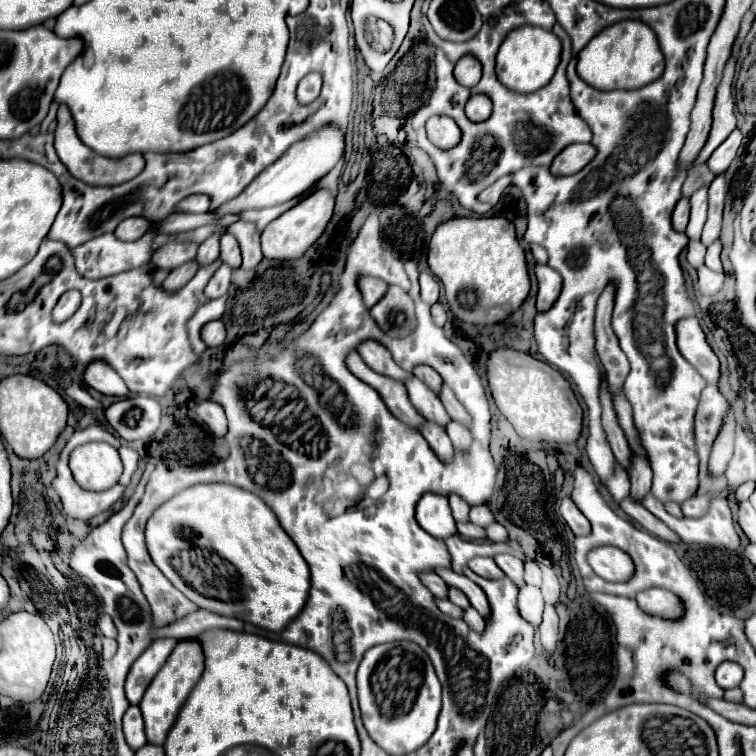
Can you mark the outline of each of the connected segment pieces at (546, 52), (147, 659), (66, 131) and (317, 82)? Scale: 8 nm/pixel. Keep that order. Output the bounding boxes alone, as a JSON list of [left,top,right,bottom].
[[496,26,560,94],[124,638,176,704],[54,104,144,186],[296,74,322,104]]

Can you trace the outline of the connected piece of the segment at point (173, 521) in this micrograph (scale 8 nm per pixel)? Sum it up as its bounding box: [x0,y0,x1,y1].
[146,484,310,630]

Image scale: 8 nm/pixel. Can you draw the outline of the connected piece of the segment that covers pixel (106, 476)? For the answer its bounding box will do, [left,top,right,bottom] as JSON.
[70,442,122,490]

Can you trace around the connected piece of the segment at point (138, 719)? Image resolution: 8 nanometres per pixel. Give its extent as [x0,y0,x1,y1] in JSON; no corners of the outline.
[124,706,146,750]

